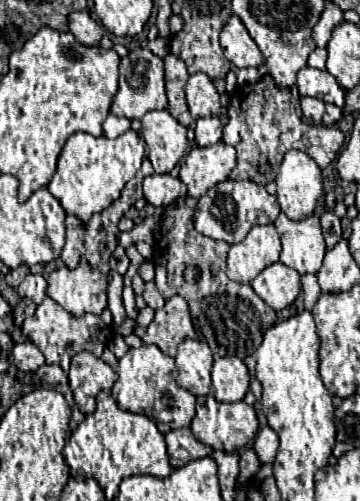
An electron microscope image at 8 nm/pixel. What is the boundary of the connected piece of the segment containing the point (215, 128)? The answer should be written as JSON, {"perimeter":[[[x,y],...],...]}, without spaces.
{"perimeter":[[[202,117],[196,121],[196,145],[206,147],[206,145],[214,145],[222,139],[222,123],[220,117]]]}

